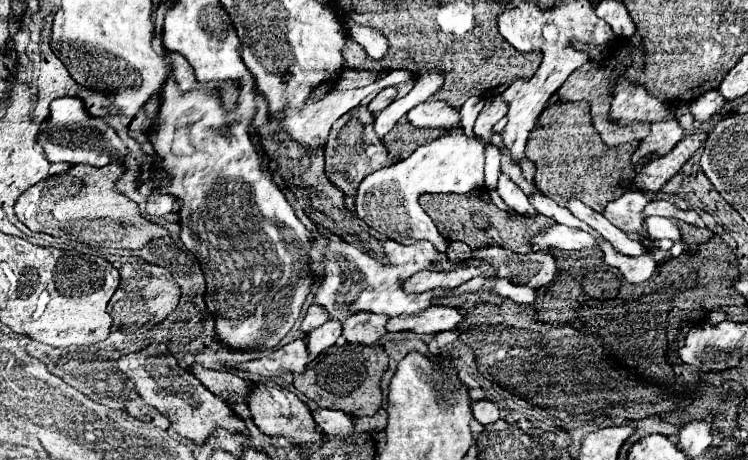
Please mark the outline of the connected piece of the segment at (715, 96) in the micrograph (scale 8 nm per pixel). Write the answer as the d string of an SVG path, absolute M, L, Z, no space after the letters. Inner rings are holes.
M712 90L712 92L706 92L706 94L702 94L698 100L692 102L692 114L694 114L694 118L696 118L700 124L704 124L704 122L708 122L714 114L720 114L722 108L724 108L724 104L726 104L724 96L722 96L718 90Z

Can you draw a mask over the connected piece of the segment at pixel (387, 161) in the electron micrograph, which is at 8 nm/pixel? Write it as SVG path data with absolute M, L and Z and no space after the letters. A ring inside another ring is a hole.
M358 106L336 120L336 124L330 130L324 152L326 152L326 176L332 180L334 186L338 186L346 196L352 196L352 198L356 196L358 184L362 182L364 176L400 160L400 156L396 158L388 156L384 142L376 138L376 132L372 126L372 114L364 106Z

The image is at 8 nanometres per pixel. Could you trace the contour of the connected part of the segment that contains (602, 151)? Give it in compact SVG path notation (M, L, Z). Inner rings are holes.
M556 102L544 108L540 122L542 128L534 128L528 140L526 158L536 164L534 184L544 196L552 198L558 206L566 206L568 200L576 198L592 210L602 212L610 200L618 198L624 192L618 188L618 182L634 176L630 156L636 150L638 142L608 148L592 126L588 102Z

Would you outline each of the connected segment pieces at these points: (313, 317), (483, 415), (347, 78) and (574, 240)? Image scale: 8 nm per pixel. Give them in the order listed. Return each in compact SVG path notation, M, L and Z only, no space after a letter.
M312 304L312 306L308 308L308 312L306 312L306 316L304 316L302 324L300 324L300 330L302 330L304 334L308 334L310 330L314 330L314 328L322 326L326 320L328 320L328 312L324 312L324 308L320 308L320 306Z
M478 400L472 404L472 412L474 412L474 418L482 424L482 426L488 426L492 422L496 422L500 418L500 408L498 404L490 402L490 400Z
M346 70L340 74L336 82L336 90L348 90L348 88L360 88L376 82L378 72L364 72L364 70Z
M554 224L550 230L542 230L532 238L532 248L534 250L584 250L596 246L596 240L578 228Z

